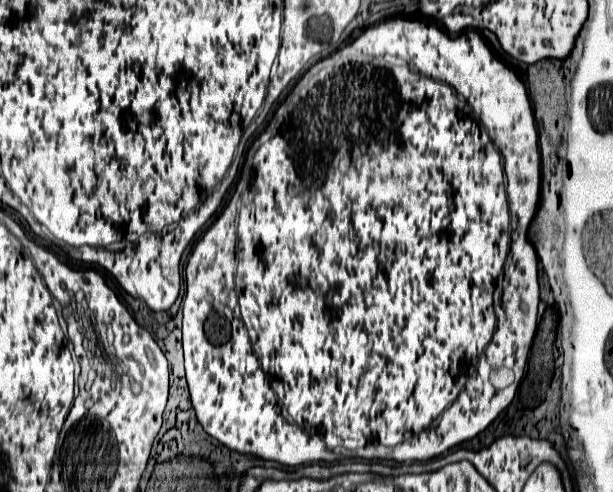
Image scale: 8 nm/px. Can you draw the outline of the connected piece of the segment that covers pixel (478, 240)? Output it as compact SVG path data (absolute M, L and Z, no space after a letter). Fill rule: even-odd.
M389 18L365 28L351 44L313 64L277 108L275 118L281 118L277 120L279 130L253 158L255 176L241 194L239 216L235 202L227 204L199 238L185 268L185 372L191 402L203 430L229 450L253 454L291 468L349 458L423 462L475 438L511 404L523 378L537 328L539 268L537 254L527 238L527 228L535 216L535 200L539 200L541 156L525 84L491 52L477 30L451 36L431 20ZM509 174L521 176L523 184L517 182L509 186ZM499 366L507 366L515 372L515 382L503 390L495 390L489 382L489 372Z

